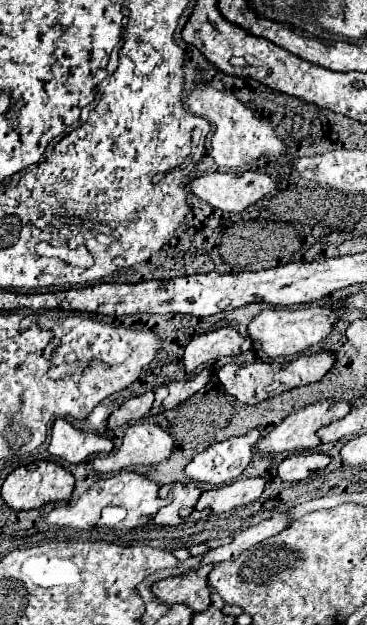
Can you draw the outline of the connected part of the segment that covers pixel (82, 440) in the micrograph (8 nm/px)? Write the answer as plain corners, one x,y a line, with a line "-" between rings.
65,418
53,422
49,454
59,456
71,464
83,462
89,454
109,453
113,442
109,438
99,436
95,432
83,432
73,428

